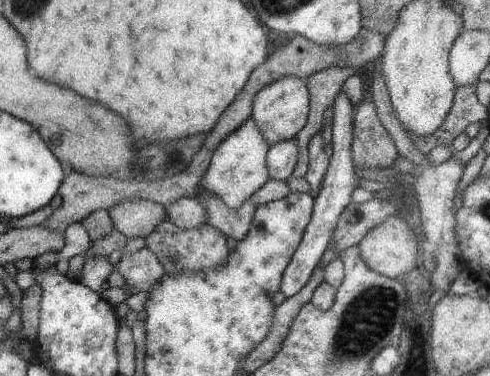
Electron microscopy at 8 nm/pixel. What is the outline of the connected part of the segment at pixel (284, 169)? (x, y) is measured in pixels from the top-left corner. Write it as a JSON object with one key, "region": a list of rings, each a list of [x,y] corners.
{"region":[[[296,137],[274,143],[267,151],[268,175],[272,179],[287,181],[296,165],[296,159],[298,159]]]}

